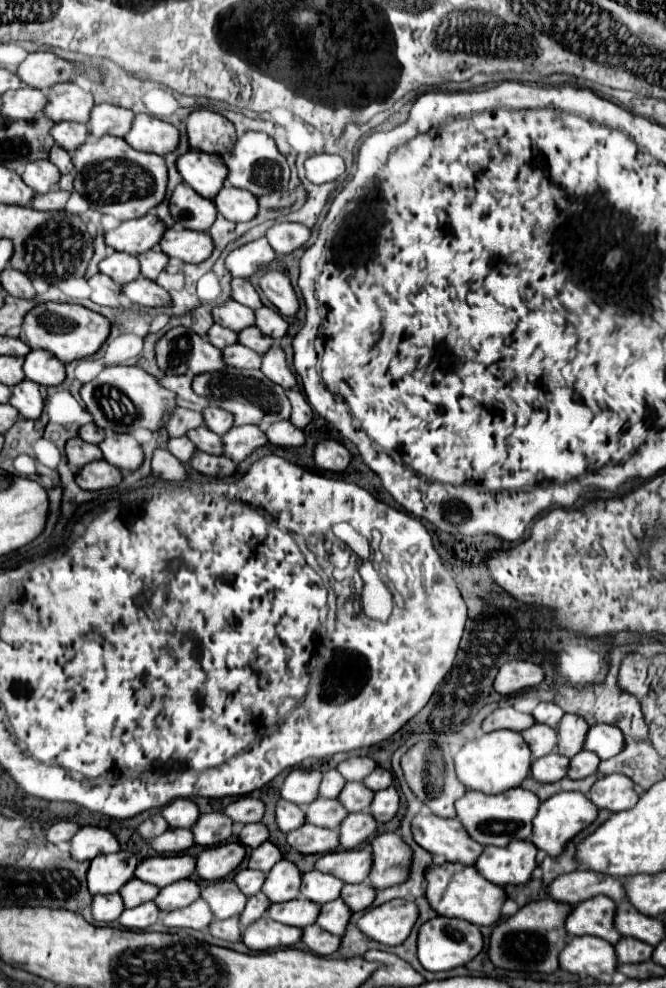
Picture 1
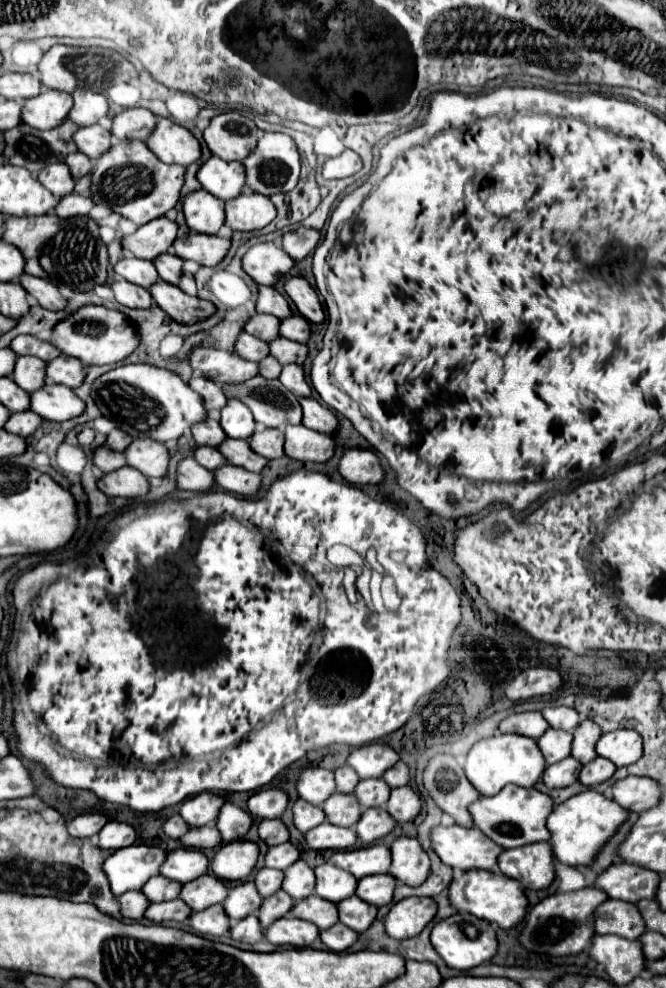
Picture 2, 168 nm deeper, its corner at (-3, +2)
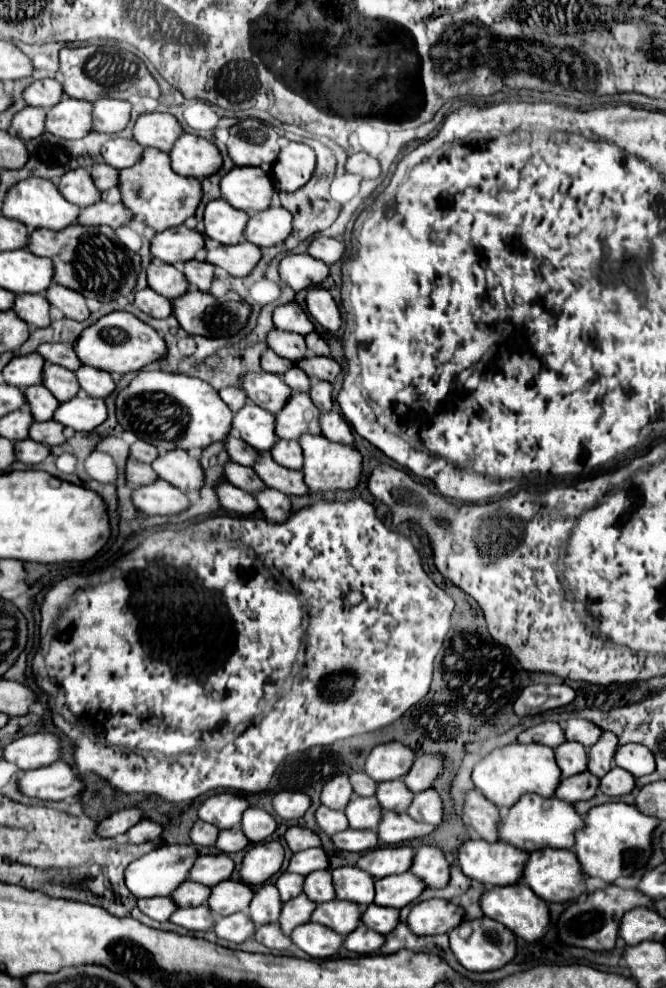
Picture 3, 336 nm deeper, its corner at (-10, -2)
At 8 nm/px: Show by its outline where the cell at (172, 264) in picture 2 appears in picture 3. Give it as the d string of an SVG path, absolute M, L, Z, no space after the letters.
M189 260L183 264L183 272L189 280L189 284L201 292L209 292L213 280L215 280L215 266L209 262L199 262L199 260Z

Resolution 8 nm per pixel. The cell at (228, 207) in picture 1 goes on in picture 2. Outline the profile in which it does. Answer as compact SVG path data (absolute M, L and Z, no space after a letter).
M244 190L240 196L226 200L226 226L236 232L262 230L276 216L276 208L268 196Z

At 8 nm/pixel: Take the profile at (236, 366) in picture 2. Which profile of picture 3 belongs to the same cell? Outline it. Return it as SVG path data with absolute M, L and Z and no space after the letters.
M249 372L243 376L243 386L247 398L269 410L269 412L279 412L283 404L287 404L287 396L291 396L291 388L283 384L283 380L277 374L267 374L267 372Z

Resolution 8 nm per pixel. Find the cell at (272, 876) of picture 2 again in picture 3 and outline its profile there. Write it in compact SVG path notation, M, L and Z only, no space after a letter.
M291 872L281 874L279 880L277 880L277 888L281 892L281 900L287 902L287 900L299 896L303 892L303 880L305 878L299 876L299 874L291 874Z

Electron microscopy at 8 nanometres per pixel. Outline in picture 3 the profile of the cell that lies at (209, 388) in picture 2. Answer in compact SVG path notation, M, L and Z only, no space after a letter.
M223 388L223 390L219 392L219 396L221 396L223 402L231 408L231 412L237 412L239 408L243 408L243 406L249 402L249 398L245 396L243 388Z

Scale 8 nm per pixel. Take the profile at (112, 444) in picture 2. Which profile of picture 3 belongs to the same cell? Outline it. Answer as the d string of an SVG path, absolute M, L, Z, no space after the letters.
M137 440L133 446L131 446L131 456L137 458L139 462L145 462L145 464L151 464L155 460L155 456L159 456L157 448L143 442L143 440Z

